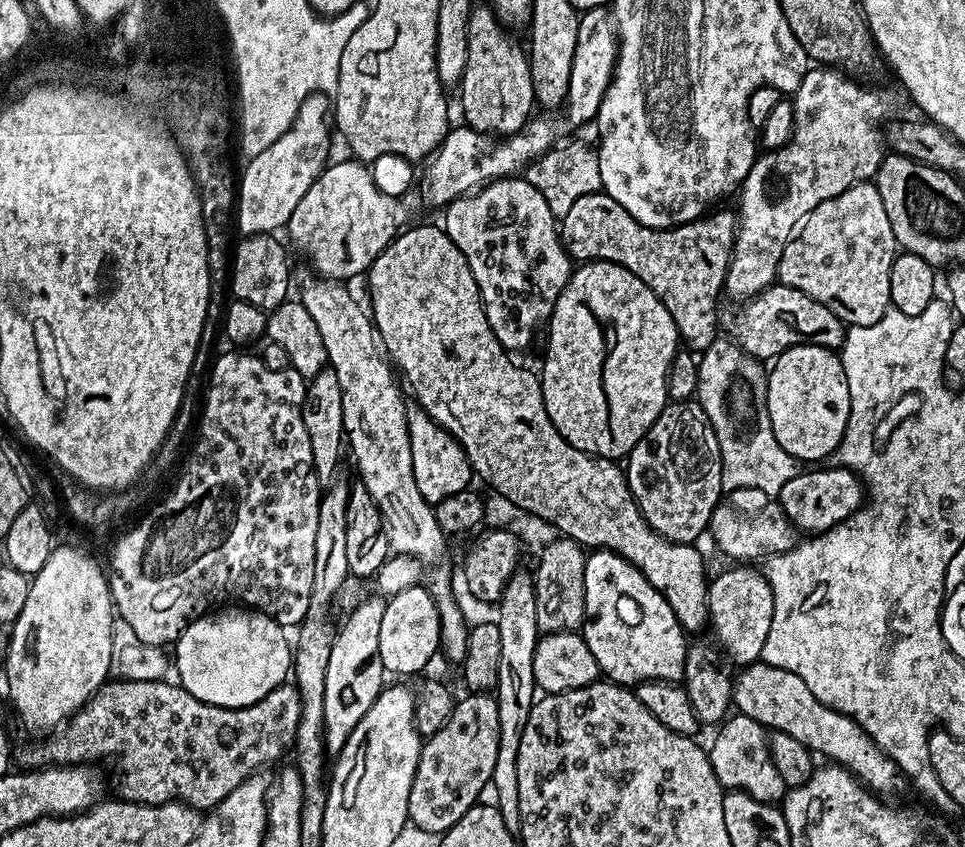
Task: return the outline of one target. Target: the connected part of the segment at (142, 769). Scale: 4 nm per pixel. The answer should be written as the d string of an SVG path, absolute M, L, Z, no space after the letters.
M109 679L95 692L87 702L82 705L70 717L68 721L59 730L53 731L45 744L28 744L20 752L20 760L25 769L35 770L45 766L67 766L70 764L86 764L95 765L96 760L113 760L116 763L116 792L115 795L121 800L128 800L131 804L171 804L177 800L188 805L189 808L197 810L212 810L216 805L220 804L226 798L226 794L230 794L230 790L234 790L238 786L242 786L244 780L248 780L251 776L257 775L267 764L272 764L284 751L291 749L296 742L296 731L298 730L298 718L302 718L302 702L300 695L296 689L295 683L285 682L277 686L274 690L270 690L270 694L266 694L266 698L262 698L258 702L254 702L245 708L223 708L222 706L214 706L202 702L198 698L194 698L194 694L190 694L181 688L179 683L172 682L168 684L167 679L154 681L130 681L121 679Z

